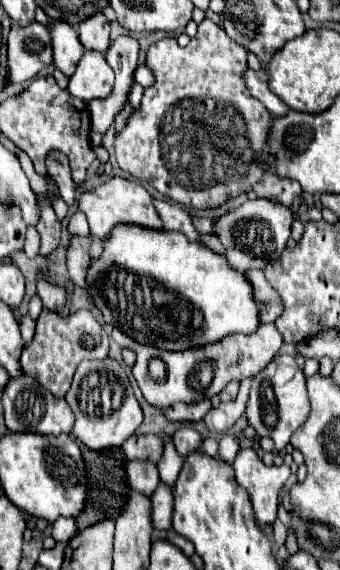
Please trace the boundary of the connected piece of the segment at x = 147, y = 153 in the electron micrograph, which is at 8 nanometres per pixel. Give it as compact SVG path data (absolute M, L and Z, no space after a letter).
M203 19L199 23L199 31L197 35L191 39L191 43L187 47L179 47L177 45L177 39L175 37L165 37L157 43L153 43L149 49L147 49L147 57L145 57L145 65L153 71L153 85L151 87L145 87L143 91L143 99L141 99L141 105L139 109L135 109L129 117L127 117L127 123L125 127L115 135L115 153L117 153L117 163L123 171L129 171L135 179L143 181L143 183L149 183L151 187L155 187L159 193L163 193L165 197L169 197L171 201L175 203L181 203L181 205L189 205L193 209L207 209L207 207L217 207L221 203L225 203L227 199L233 199L245 191L257 191L261 197L275 197L281 205L285 207L291 207L293 201L301 201L301 185L297 181L287 181L287 179L277 179L275 177L275 171L271 169L271 161L273 161L273 155L267 151L267 129L271 125L271 113L267 113L267 109L263 109L261 101L255 101L249 93L247 93L247 87L243 85L243 79L241 79L241 73L243 69L247 69L247 49L241 47L239 43L235 43L223 27L219 27L217 23L213 23L211 19Z

